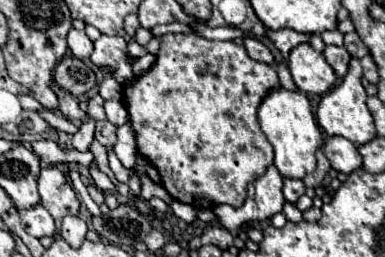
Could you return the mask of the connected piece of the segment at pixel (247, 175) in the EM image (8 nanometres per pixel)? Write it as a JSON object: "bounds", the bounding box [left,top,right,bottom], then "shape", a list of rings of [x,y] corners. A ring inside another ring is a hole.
{"bounds":[123,34,279,210],"shape":[[[165,34],[153,68],[129,82],[123,92],[125,108],[137,136],[137,150],[159,170],[163,188],[175,200],[187,202],[199,210],[217,204],[243,206],[247,184],[273,164],[273,150],[257,122],[257,108],[261,98],[275,86],[279,86],[275,68],[251,60],[245,46],[205,40],[195,34]]]}

